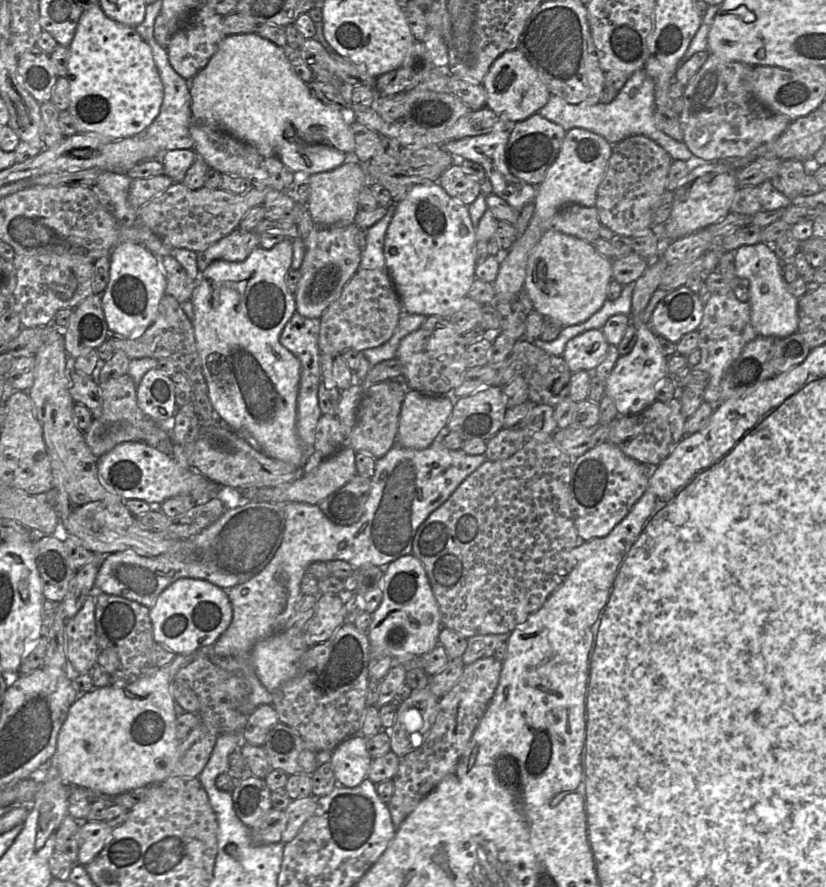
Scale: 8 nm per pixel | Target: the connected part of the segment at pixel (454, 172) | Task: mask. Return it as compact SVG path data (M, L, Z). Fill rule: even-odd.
M451 165L437 182L444 191L462 204L469 206L481 192L481 182L465 173L459 165Z

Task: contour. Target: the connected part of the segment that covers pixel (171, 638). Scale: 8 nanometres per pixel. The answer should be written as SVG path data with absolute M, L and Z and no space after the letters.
M180 578L170 584L150 608L153 636L176 655L190 655L201 648L210 647L229 627L233 608L227 591L202 579Z

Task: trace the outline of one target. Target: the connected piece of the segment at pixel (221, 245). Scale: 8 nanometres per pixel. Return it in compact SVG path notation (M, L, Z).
M240 229L234 230L232 233L209 246L206 250L197 253L198 269L202 273L214 261L225 260L228 262L242 262L247 259L251 252L260 247L260 235L254 231L243 231Z

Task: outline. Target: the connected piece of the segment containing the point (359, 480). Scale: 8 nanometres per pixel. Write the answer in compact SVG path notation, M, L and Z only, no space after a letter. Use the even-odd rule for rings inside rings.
M356 474L317 505L333 523L349 526L362 516L371 489L371 479Z

